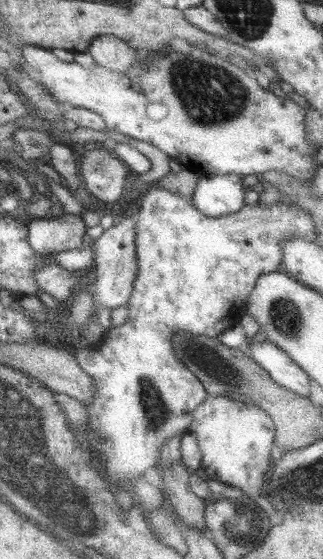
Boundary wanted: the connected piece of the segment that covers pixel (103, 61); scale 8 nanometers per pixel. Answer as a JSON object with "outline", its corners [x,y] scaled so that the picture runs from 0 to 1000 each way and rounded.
{"outline":[[[356,63],[300,66],[269,93],[307,118],[356,129],[393,129],[412,116],[430,116],[418,106],[418,84]]]}

